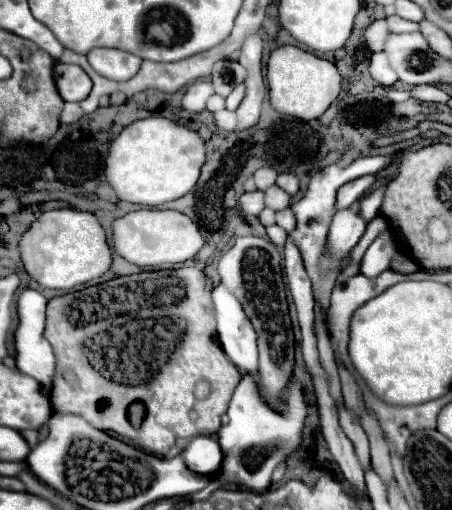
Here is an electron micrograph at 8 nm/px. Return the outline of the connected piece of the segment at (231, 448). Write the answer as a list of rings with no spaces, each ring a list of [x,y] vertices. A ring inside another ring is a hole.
[[[246,374],[234,390],[228,406],[228,418],[230,422],[220,428],[220,446],[224,452],[222,476],[224,480],[238,484],[240,488],[248,488],[260,494],[270,486],[272,470],[300,444],[300,432],[306,418],[306,402],[302,390],[296,384],[292,386],[288,396],[288,412],[280,414],[266,406],[266,402],[258,394],[254,378]]]

